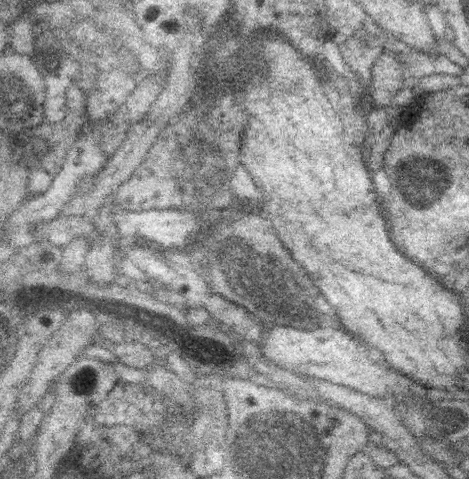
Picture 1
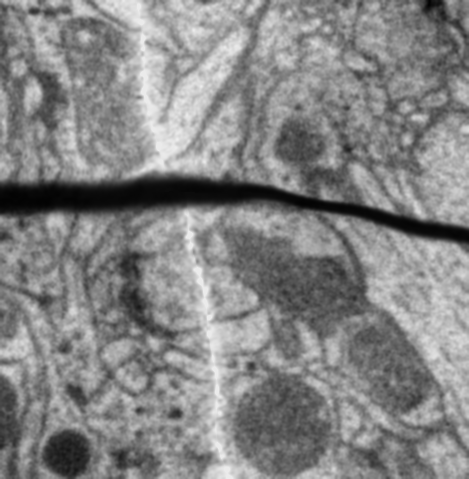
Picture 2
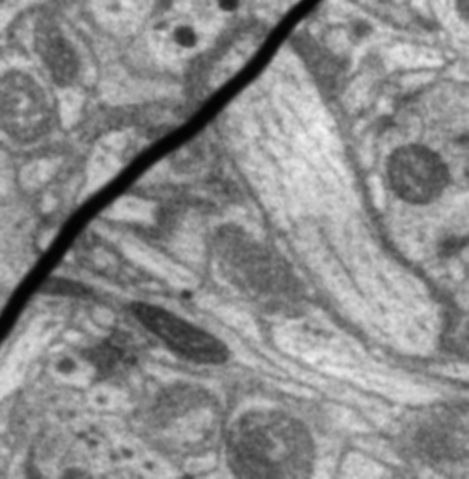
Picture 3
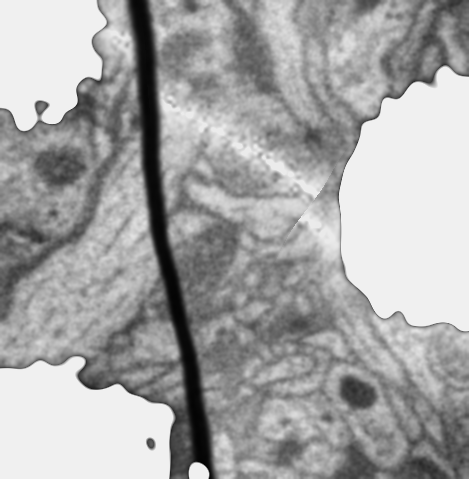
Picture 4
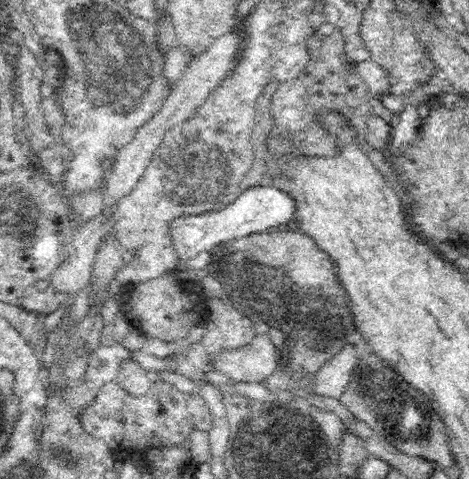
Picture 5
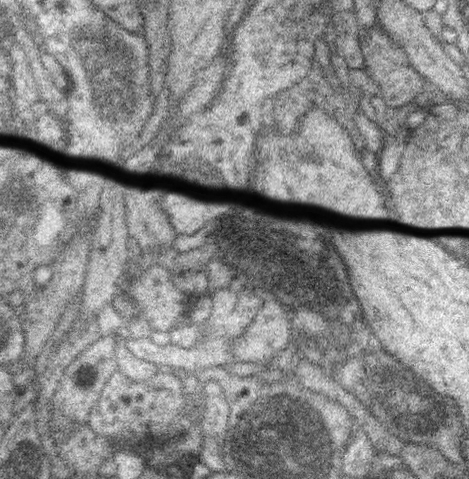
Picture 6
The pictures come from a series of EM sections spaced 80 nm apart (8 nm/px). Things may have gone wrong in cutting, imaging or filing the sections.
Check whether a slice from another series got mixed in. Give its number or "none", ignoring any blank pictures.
none

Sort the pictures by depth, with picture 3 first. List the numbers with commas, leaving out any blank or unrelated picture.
3, 1, 4, 6, 5, 2

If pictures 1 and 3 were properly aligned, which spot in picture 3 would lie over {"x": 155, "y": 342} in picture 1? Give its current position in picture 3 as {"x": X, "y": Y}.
{"x": 146, "y": 334}

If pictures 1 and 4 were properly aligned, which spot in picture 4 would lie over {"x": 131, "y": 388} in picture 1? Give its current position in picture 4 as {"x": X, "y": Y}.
{"x": 305, "y": 398}

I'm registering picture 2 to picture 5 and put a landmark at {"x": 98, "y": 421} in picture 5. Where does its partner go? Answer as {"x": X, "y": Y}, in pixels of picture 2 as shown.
{"x": 101, "y": 418}

